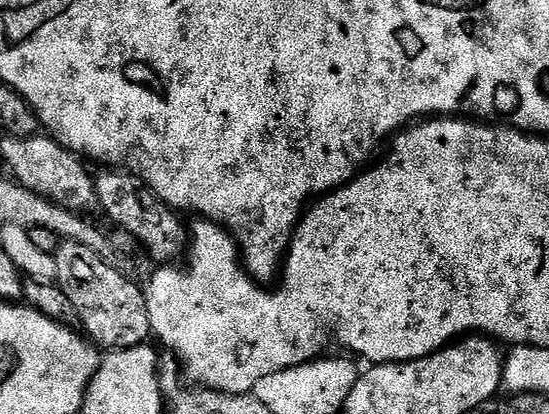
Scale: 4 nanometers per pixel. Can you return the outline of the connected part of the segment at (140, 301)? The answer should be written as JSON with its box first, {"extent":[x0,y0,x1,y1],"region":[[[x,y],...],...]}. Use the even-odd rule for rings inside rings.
{"extent":[53,241,151,350],"region":[[[62,241],[53,254],[56,259],[57,285],[76,307],[81,332],[99,350],[131,349],[151,340],[148,303],[141,284],[125,277],[107,258],[88,251],[75,241]],[[83,329],[83,330],[82,330]]]}

